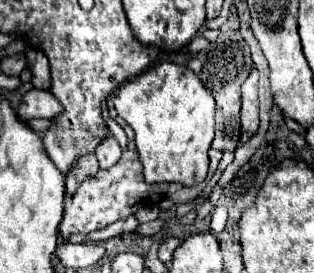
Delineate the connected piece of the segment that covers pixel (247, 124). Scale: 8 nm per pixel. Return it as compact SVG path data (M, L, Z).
M252 69L242 83L242 139L248 141L258 131L258 71Z

